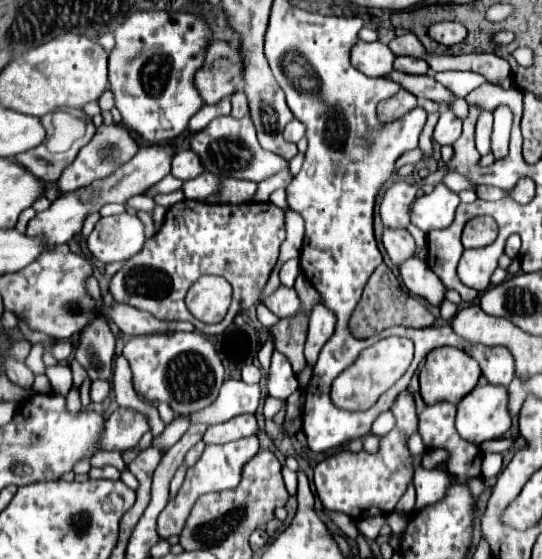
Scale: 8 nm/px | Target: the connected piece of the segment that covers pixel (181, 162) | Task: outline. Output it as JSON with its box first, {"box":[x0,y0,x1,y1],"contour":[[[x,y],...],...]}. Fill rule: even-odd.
{"box":[170,150,202,182],"contour":[[[184,150],[184,152],[178,152],[172,158],[172,170],[170,170],[170,174],[174,178],[186,182],[186,180],[192,180],[198,174],[202,174],[202,164],[198,162],[198,156],[192,150]]]}

